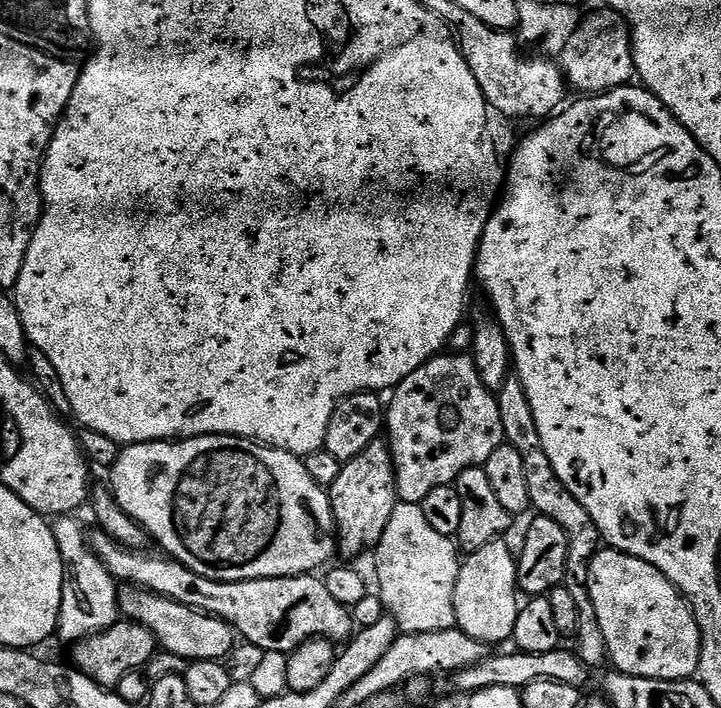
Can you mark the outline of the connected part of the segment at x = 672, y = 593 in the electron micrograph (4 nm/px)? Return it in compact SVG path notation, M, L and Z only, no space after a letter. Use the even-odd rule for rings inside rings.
M609 547L597 552L587 568L588 593L594 602L594 614L598 614L598 626L602 626L602 638L606 638L608 660L615 671L659 680L687 680L697 675L700 666L700 627L688 597L678 591L674 582L662 574L662 570L650 566L650 562L642 558L634 558Z

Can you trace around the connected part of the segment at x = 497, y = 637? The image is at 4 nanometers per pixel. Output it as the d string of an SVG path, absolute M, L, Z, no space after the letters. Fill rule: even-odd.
M498 539L486 546L482 546L482 550L467 553L466 559L461 563L458 582L454 589L455 627L463 630L470 638L489 646L500 644L503 640L506 640L506 642L512 640L512 631L522 607L521 601L516 601L516 596L518 597L516 582L517 557L514 555L513 549L511 552L504 543L503 539Z

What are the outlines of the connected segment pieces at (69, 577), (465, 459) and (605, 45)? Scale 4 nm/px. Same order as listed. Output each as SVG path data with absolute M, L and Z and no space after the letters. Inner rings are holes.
M64 514L60 521L52 524L52 533L58 542L58 550L64 559L66 575L64 578L64 597L58 625L59 639L75 642L93 636L103 628L114 626L122 616L118 582L106 570L106 566L93 552L89 533L84 533L82 525L72 514Z
M441 354L438 356L433 356L432 359L426 361L425 364L418 366L418 370L414 370L414 374L407 376L404 381L391 393L392 401L390 399L387 401L386 439L389 447L392 450L392 461L396 466L397 481L404 482L404 480L432 480L428 482L454 482L458 478L458 474L462 474L462 470L466 470L467 468L479 468L483 466L486 462L486 458L490 458L490 454L494 454L494 450L498 450L498 446L505 443L504 427L502 426L502 414L498 410L498 402L496 401L496 397L493 392L486 390L486 386L482 386L482 378L478 378L478 370L474 366L471 355L448 355L449 354Z
M601 6L581 19L569 40L562 44L564 53L558 57L558 64L563 69L564 79L577 88L580 94L608 94L620 90L636 76L636 63L632 53L632 30L628 21L619 16L614 9Z

